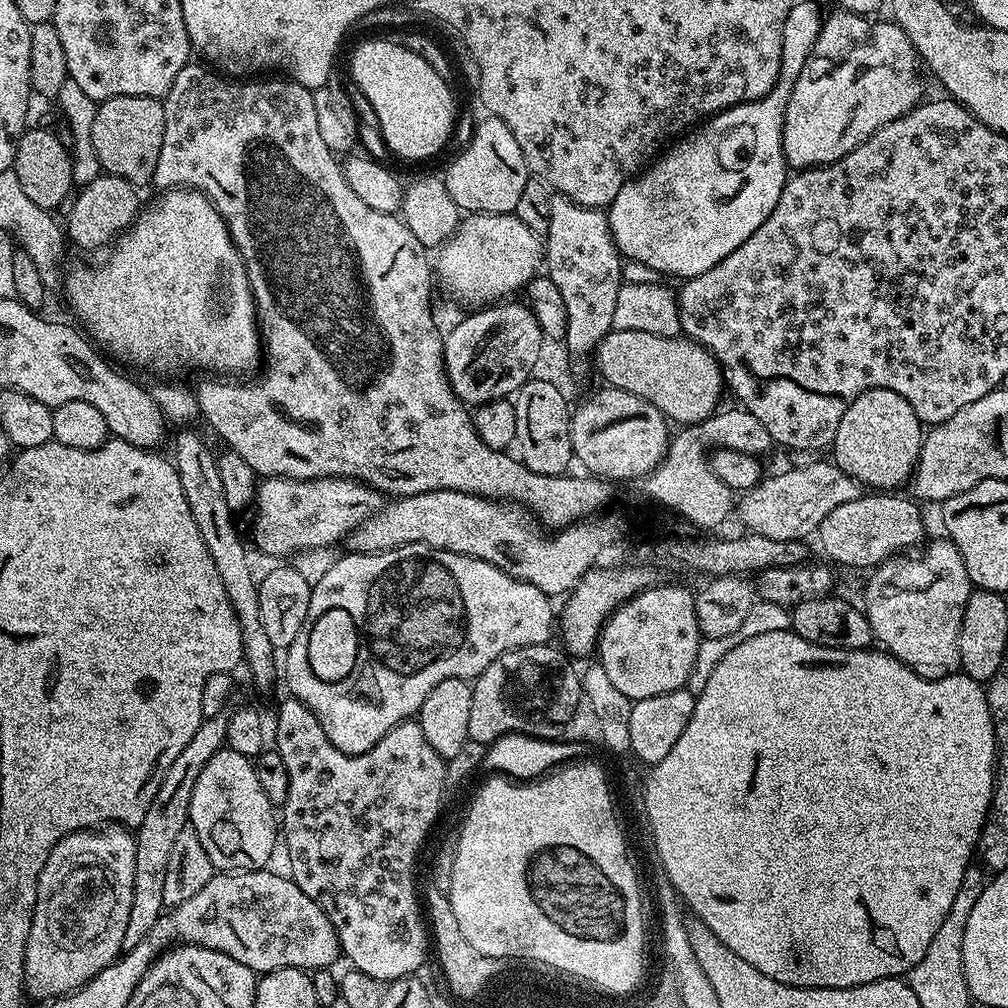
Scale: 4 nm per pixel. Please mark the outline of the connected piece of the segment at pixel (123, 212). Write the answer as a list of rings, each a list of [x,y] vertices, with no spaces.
[[[102,174],[94,178],[94,182],[83,185],[71,201],[73,204],[68,212],[68,224],[66,222],[67,239],[72,244],[76,243],[84,252],[92,252],[95,248],[107,249],[120,233],[133,224],[141,211],[142,203],[140,204],[140,196],[136,192],[139,192],[137,185],[126,178],[107,174]]]

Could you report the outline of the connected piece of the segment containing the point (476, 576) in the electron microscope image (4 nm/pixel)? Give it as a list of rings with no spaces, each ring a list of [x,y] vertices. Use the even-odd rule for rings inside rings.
[[[403,544],[385,552],[354,552],[349,551],[348,556],[341,555],[326,570],[322,582],[312,585],[310,594],[310,610],[306,610],[306,622],[302,622],[302,630],[298,630],[298,638],[286,649],[282,660],[282,680],[288,683],[293,697],[303,702],[314,714],[330,742],[338,750],[351,756],[362,754],[370,750],[384,737],[387,732],[394,730],[394,726],[413,719],[419,713],[422,702],[426,702],[426,694],[438,686],[446,678],[458,678],[469,682],[475,681],[477,676],[494,662],[503,652],[512,648],[522,648],[525,644],[547,644],[554,636],[554,629],[558,624],[558,616],[552,612],[553,601],[538,586],[527,584],[525,580],[514,578],[506,574],[498,566],[490,562],[482,562],[478,558],[470,558],[466,554],[454,554],[441,548],[432,548],[429,544]]]

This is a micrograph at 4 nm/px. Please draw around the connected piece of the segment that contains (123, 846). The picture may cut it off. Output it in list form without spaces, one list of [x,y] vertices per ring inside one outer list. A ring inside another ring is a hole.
[[[119,824],[75,832],[56,843],[38,878],[36,909],[32,915],[30,938],[26,942],[24,986],[29,997],[51,1002],[75,992],[121,955],[134,898],[135,849],[135,835]]]

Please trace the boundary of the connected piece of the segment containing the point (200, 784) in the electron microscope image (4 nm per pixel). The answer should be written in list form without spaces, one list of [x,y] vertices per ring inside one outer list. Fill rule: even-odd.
[[[225,746],[206,762],[206,766],[202,766],[202,774],[198,774],[198,782],[194,782],[188,823],[198,834],[198,842],[202,842],[206,854],[210,854],[213,869],[244,870],[249,866],[272,864],[272,851],[278,848],[278,816],[272,812],[275,812],[274,806],[258,783],[255,763],[249,757]]]

